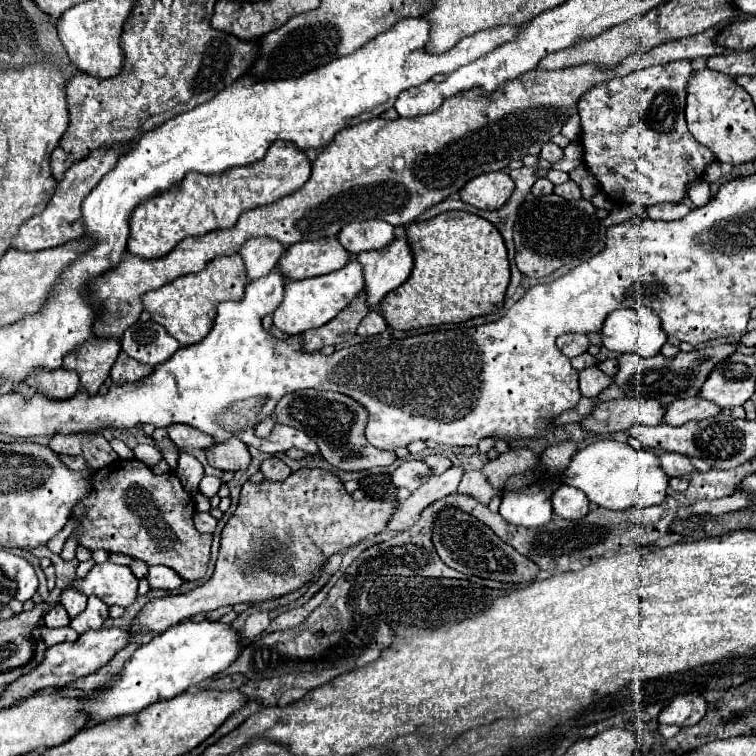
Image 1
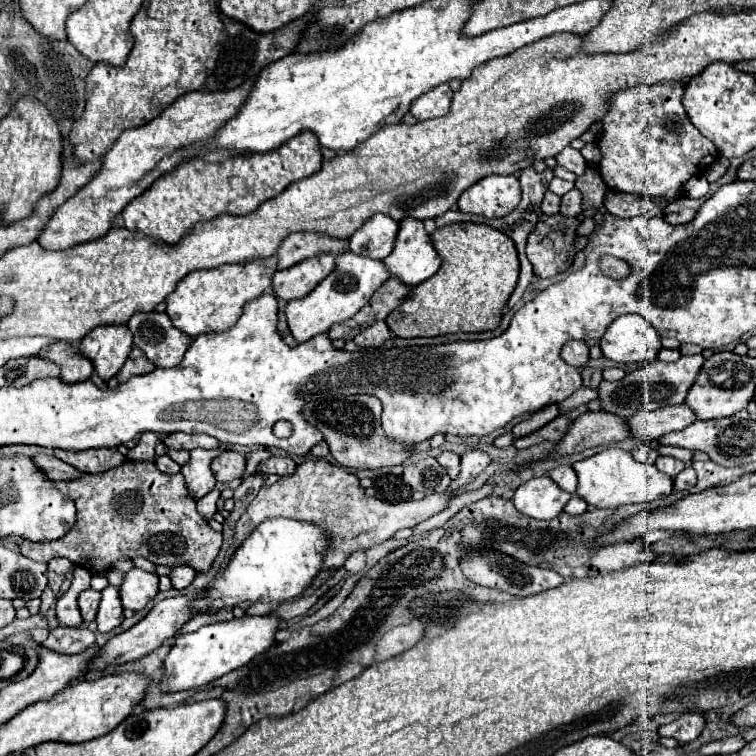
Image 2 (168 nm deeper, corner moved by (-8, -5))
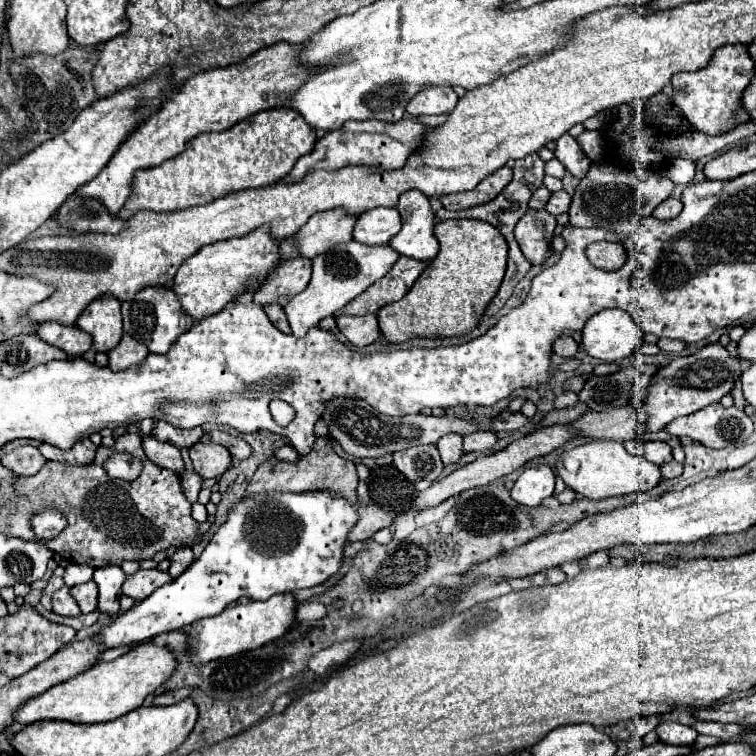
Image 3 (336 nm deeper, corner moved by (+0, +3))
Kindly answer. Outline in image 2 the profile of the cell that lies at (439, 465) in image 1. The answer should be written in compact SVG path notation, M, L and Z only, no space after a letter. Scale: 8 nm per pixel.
M443 452L437 460L447 470L447 474L451 478L457 478L457 474L459 474L459 454L455 454L455 452Z

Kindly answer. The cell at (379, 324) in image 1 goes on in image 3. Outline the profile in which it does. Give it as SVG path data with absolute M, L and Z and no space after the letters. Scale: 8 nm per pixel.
M365 314L365 316L339 316L337 328L343 332L343 336L353 344L353 346L367 346L379 338L379 326L377 326L377 316L375 314Z

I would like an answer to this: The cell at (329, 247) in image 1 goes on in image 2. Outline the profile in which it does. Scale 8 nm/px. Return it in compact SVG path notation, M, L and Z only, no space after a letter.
M321 254L317 258L299 262L287 270L279 270L273 276L273 294L277 300L289 302L309 294L331 270L335 268L335 256Z

